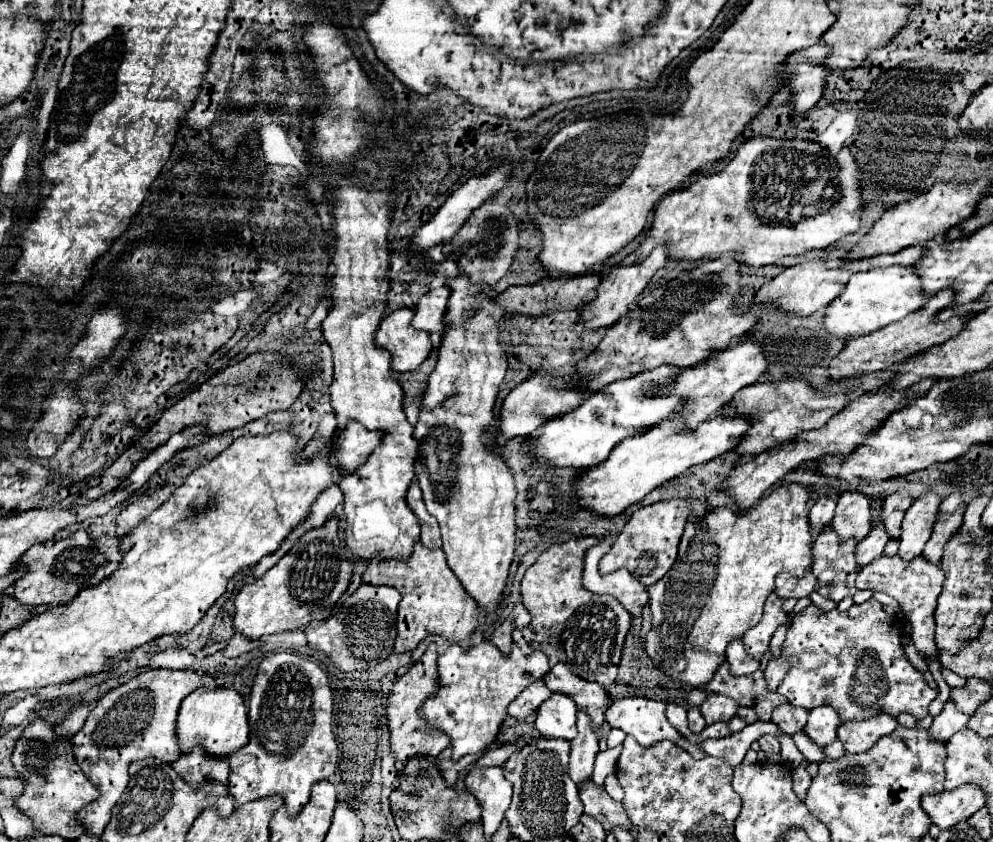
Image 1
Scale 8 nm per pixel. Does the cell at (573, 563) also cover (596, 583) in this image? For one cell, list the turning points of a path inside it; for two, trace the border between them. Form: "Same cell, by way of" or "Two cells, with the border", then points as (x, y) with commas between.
Two cells, with the border (602, 538), (602, 541), (592, 549), (589, 549), (585, 555), (582, 584), (591, 593), (613, 596), (619, 600), (619, 603), (626, 610)

